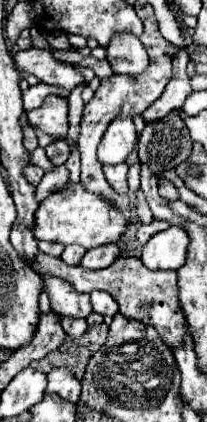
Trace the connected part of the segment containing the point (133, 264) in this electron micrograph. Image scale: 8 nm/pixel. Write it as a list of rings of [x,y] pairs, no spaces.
[[[39,252],[39,258],[35,260],[33,268],[39,274],[51,274],[51,276],[59,276],[59,278],[67,280],[77,292],[87,292],[87,294],[93,290],[109,292],[117,300],[119,312],[123,316],[127,316],[131,320],[139,320],[143,324],[151,324],[153,328],[157,328],[159,336],[171,350],[183,346],[187,328],[185,328],[181,304],[179,304],[179,286],[177,286],[175,272],[171,272],[171,270],[151,272],[143,266],[143,262],[139,258],[131,258],[131,256],[119,256],[105,270],[83,270],[81,266],[67,266],[67,264],[63,264],[61,258],[53,258],[43,252]]]

